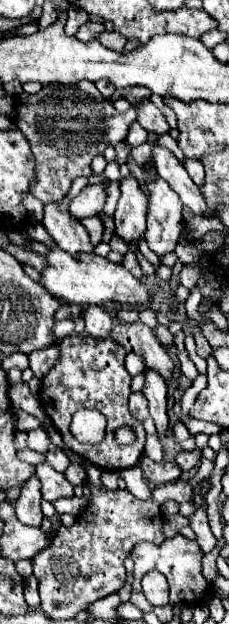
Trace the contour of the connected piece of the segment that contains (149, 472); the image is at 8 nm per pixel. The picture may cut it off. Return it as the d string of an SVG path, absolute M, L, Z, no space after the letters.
M142 455L142 459L140 459L140 467L142 467L144 477L148 479L148 483L154 485L154 487L172 483L172 481L176 481L182 475L182 471L178 469L178 465L174 461L160 461L160 463L156 463L156 461L152 461L146 455Z

